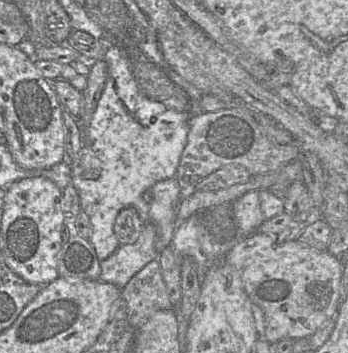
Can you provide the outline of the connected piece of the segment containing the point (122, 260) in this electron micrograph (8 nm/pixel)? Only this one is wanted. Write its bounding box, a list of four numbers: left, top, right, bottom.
[100,220,157,289]

